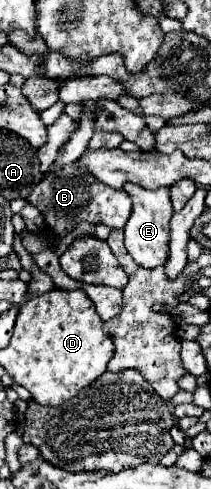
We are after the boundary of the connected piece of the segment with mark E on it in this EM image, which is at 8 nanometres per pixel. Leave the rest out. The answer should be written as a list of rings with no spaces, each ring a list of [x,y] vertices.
[[[127,183],[123,187],[131,199],[133,199],[133,213],[125,225],[125,247],[135,259],[145,269],[155,269],[159,265],[167,263],[167,253],[169,253],[169,221],[173,217],[173,207],[169,199],[169,189],[161,187],[155,191],[145,191],[139,185]]]

